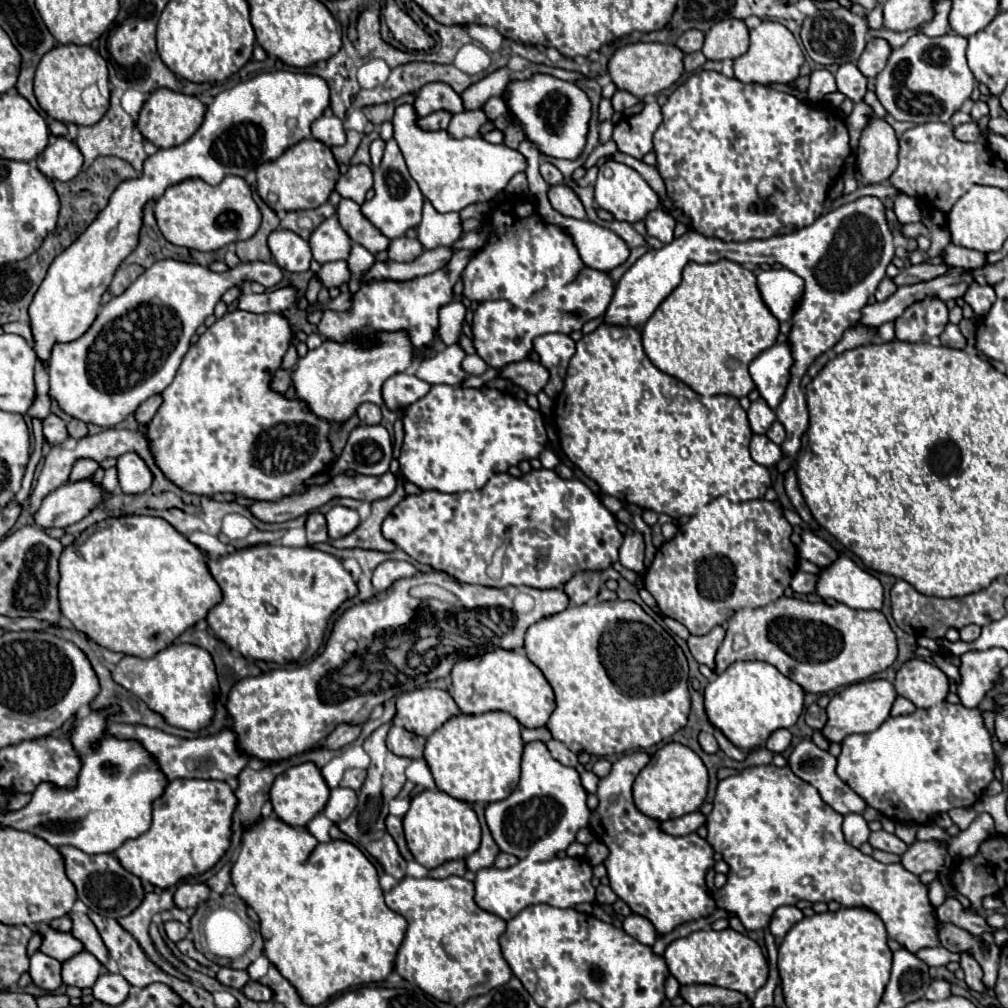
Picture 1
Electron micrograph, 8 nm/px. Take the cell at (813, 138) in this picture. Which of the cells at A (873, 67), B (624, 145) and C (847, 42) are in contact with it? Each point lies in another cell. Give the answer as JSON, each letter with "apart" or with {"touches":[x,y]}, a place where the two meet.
{"A":"apart","B":{"touches":[656,128]},"C":"apart"}

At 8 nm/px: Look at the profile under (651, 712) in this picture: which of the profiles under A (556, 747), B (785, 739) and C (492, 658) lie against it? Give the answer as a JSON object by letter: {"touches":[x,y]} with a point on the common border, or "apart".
{"A":{"touches":[565,744]},"B":"apart","C":{"touches":[547,682]}}

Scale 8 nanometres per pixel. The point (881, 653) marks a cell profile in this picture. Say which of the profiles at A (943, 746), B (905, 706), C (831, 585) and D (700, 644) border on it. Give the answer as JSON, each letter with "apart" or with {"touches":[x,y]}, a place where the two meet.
{"A":"apart","B":"apart","C":{"touches":[857,608]},"D":{"touches":[715,654]}}

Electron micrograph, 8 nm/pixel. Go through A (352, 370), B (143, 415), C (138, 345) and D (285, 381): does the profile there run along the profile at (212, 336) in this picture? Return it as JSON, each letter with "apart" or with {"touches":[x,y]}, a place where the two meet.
{"A":{"touches":[312,410]},"B":{"touches":[155,411]},"C":{"touches":[176,371]},"D":{"touches":[271,381]}}

